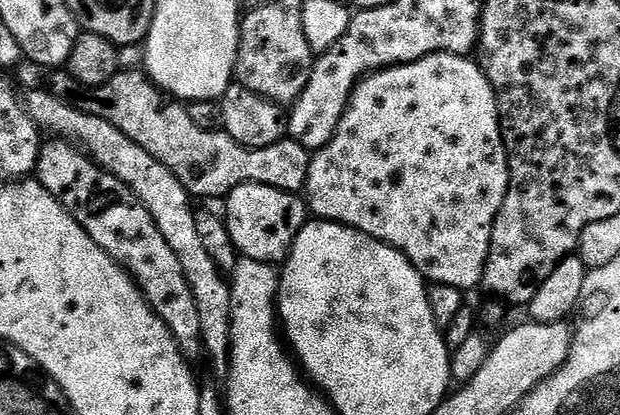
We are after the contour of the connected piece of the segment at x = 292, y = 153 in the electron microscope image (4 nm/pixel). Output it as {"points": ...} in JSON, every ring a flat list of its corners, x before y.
{"points":[[142,69,125,70,113,76,109,84,86,87,66,72,55,72,49,83,52,94,63,102,83,110,86,114,109,120,113,128,121,128,133,144,141,144,149,156,161,160,177,180,187,189,192,199,226,199,241,184,265,184,290,194,299,194,307,185,312,155,291,138,269,148,250,150,228,134,219,130,197,128,189,116,187,106,164,94]]}

